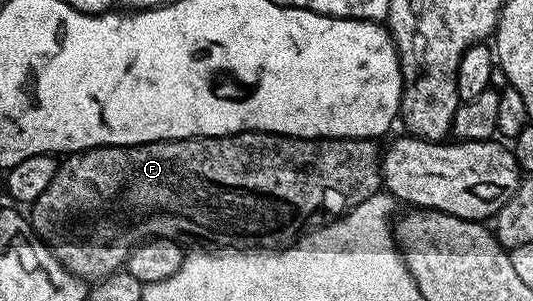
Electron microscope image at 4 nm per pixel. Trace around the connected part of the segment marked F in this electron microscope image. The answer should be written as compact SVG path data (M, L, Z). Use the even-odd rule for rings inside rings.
M230 133L228 137L184 137L182 141L152 141L146 145L106 145L104 149L86 149L84 153L66 156L58 164L55 179L31 206L31 224L37 236L53 250L63 267L86 283L96 283L110 277L124 266L131 250L143 241L155 237L178 243L202 241L205 247L228 247L233 251L276 251L298 240L306 228L305 220L326 209L329 215L344 215L363 199L382 188L381 154L378 142L368 137L288 137L282 133Z

